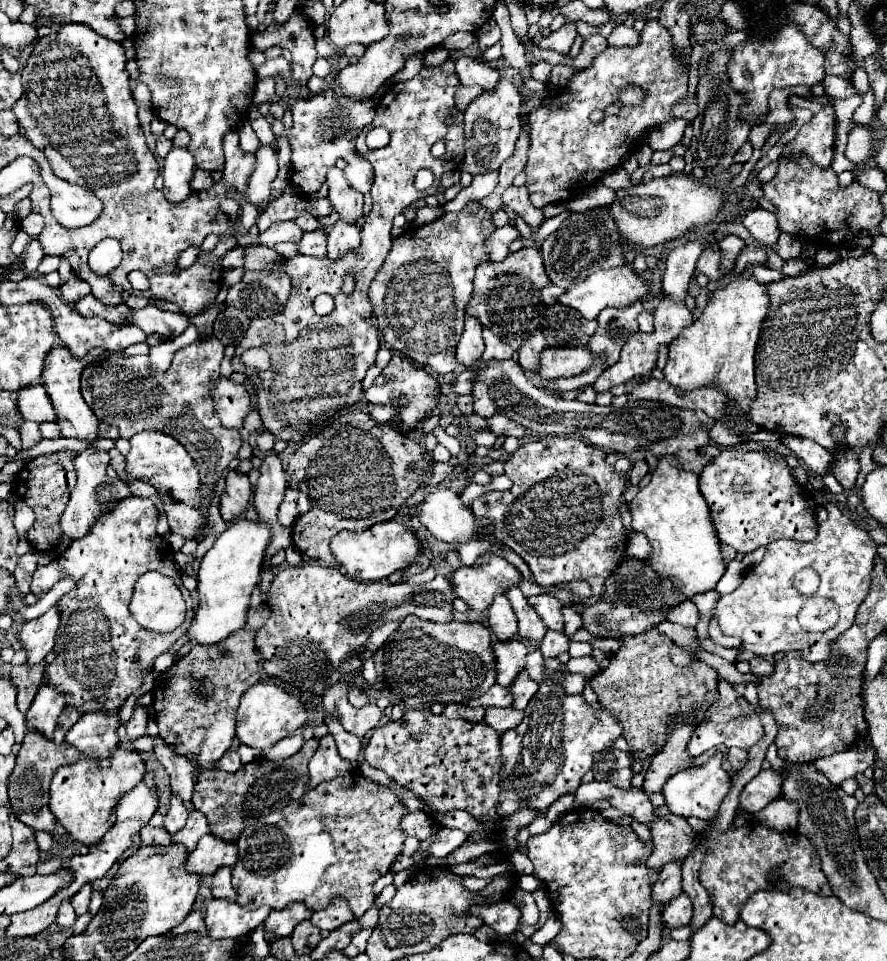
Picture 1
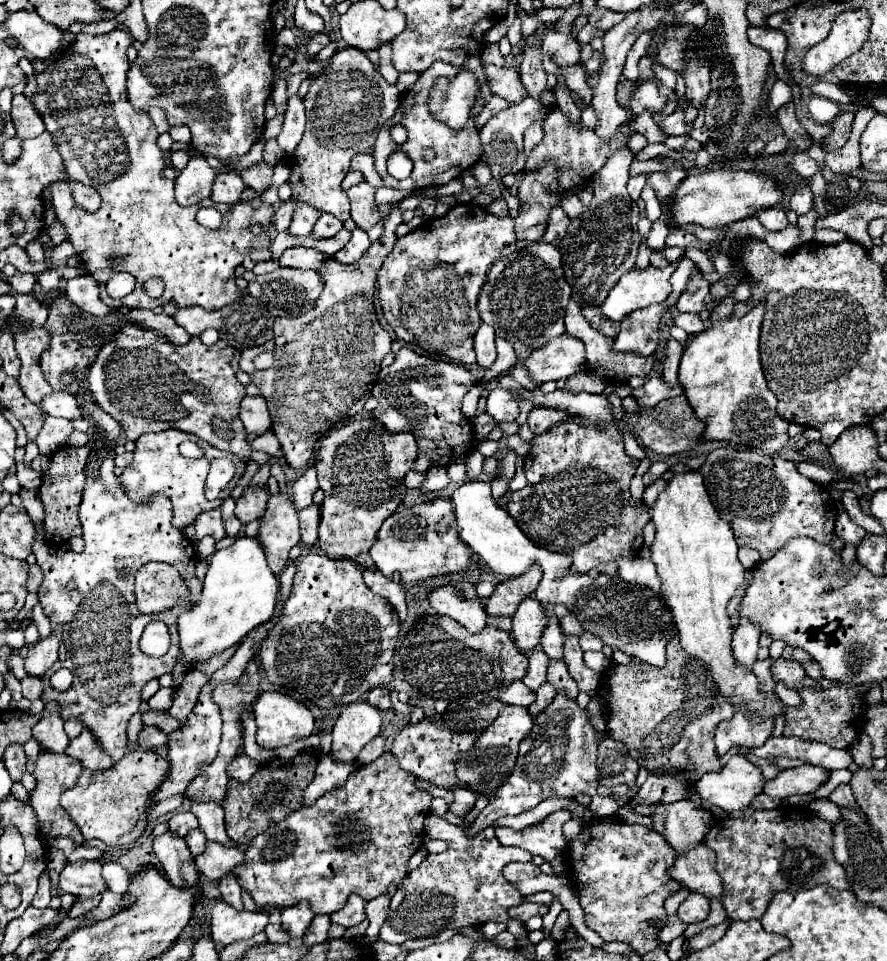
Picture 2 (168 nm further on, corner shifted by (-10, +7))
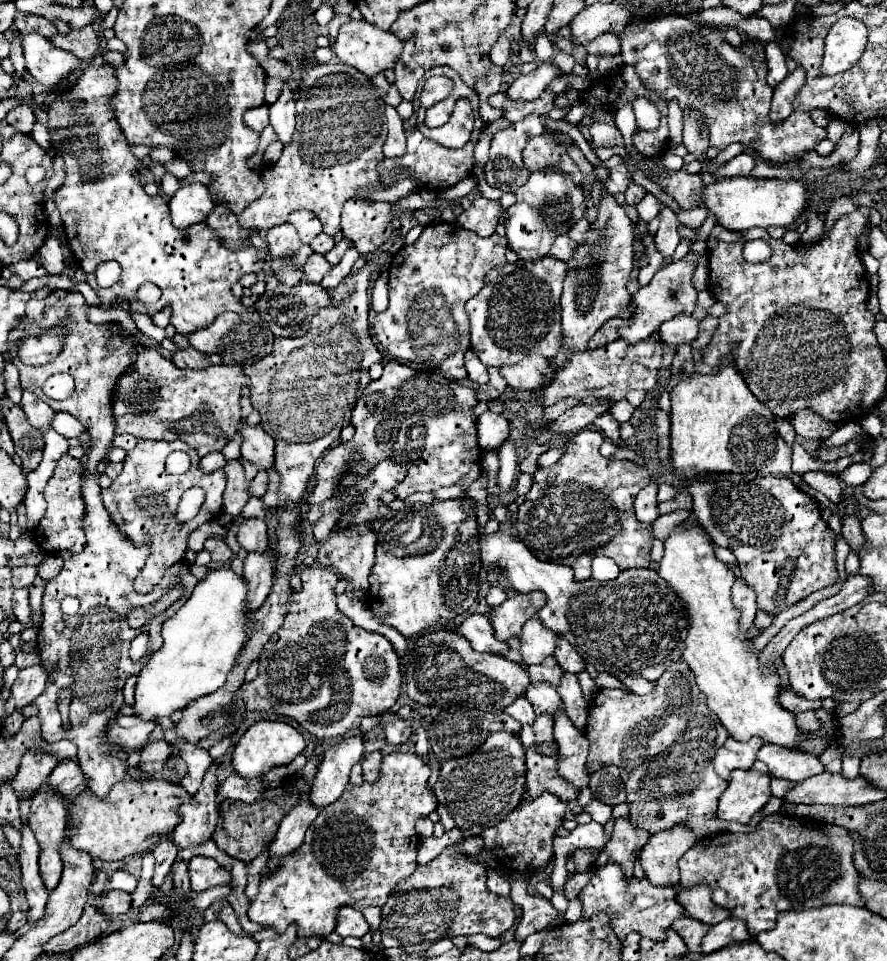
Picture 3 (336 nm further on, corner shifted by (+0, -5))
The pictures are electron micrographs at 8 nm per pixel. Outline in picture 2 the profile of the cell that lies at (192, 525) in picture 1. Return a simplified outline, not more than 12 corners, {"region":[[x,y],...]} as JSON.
{"region":[[219,508],[201,512],[195,518],[197,544],[203,536],[225,538]]}

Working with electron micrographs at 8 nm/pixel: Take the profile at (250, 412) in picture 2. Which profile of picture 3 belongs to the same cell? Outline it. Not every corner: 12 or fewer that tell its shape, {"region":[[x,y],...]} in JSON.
{"region":[[241,424],[241,456],[259,470],[273,468],[275,440],[261,426]]}

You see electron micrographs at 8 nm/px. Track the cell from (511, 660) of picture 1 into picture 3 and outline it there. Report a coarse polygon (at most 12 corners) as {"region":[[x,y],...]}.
{"region":[[543,682],[531,684],[525,698],[537,716],[565,712],[559,692]]}

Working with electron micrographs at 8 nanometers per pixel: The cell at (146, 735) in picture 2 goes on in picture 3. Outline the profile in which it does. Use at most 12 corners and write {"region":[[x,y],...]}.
{"region":[[165,740],[151,742],[141,752],[145,774],[161,772],[171,756]]}

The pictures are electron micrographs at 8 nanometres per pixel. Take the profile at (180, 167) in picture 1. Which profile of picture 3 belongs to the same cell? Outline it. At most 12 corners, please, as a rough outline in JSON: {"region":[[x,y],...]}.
{"region":[[185,184],[169,202],[175,228],[205,222],[207,186]]}

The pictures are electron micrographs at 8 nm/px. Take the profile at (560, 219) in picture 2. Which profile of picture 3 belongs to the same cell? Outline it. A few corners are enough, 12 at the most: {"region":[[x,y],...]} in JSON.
{"region":[[567,234],[557,236],[551,256],[567,262],[577,250],[577,242]]}

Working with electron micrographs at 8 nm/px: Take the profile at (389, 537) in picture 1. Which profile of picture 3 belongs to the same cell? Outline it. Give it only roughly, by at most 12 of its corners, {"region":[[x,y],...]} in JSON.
{"region":[[413,504],[377,540],[373,616],[405,638],[465,614],[479,526]]}

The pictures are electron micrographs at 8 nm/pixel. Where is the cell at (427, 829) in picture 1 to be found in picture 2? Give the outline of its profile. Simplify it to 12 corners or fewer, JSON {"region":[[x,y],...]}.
{"region":[[437,814],[427,856],[397,886],[379,940],[507,922],[503,878],[531,854],[493,828],[467,838]]}

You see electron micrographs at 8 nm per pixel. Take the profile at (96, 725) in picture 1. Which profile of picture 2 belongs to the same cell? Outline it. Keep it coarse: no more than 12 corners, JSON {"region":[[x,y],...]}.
{"region":[[89,728],[69,742],[65,752],[91,770],[115,764]]}

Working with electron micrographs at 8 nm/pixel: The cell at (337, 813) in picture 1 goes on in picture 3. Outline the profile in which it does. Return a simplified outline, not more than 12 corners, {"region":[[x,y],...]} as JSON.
{"region":[[417,754],[347,784],[249,920],[325,938],[383,906],[437,808]]}

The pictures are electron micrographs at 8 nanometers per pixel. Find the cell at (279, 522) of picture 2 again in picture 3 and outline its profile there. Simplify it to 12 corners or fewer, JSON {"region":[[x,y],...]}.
{"region":[[249,552],[243,568],[245,610],[255,612],[271,592],[271,552]]}

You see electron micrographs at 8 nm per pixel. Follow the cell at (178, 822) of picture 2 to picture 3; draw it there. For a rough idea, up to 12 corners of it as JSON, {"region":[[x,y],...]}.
{"region":[[161,840],[155,850],[153,886],[169,874],[177,856],[171,840]]}

